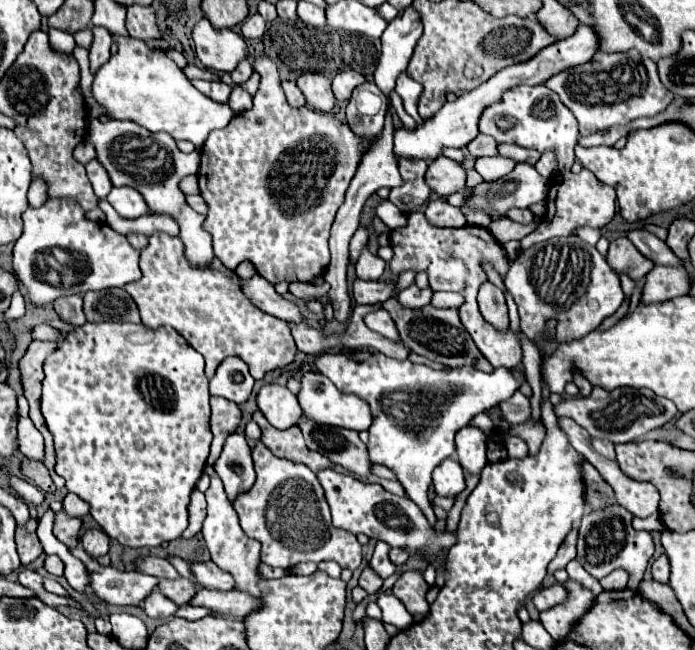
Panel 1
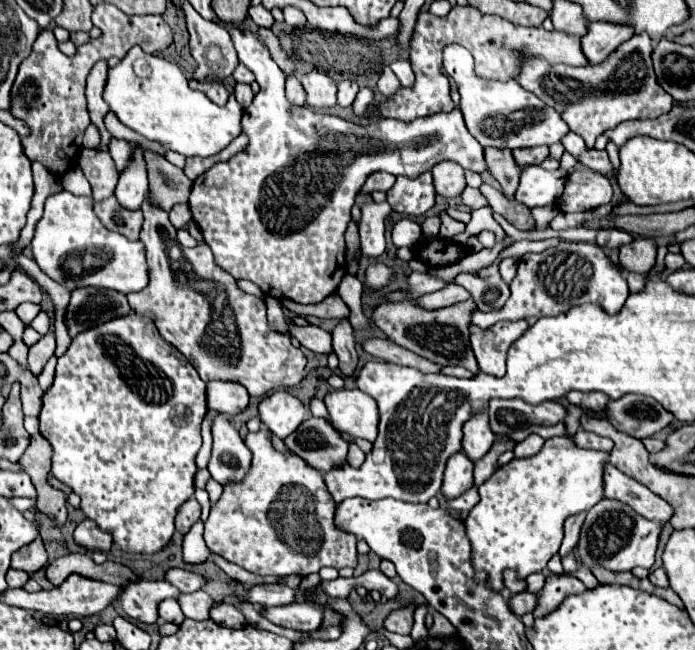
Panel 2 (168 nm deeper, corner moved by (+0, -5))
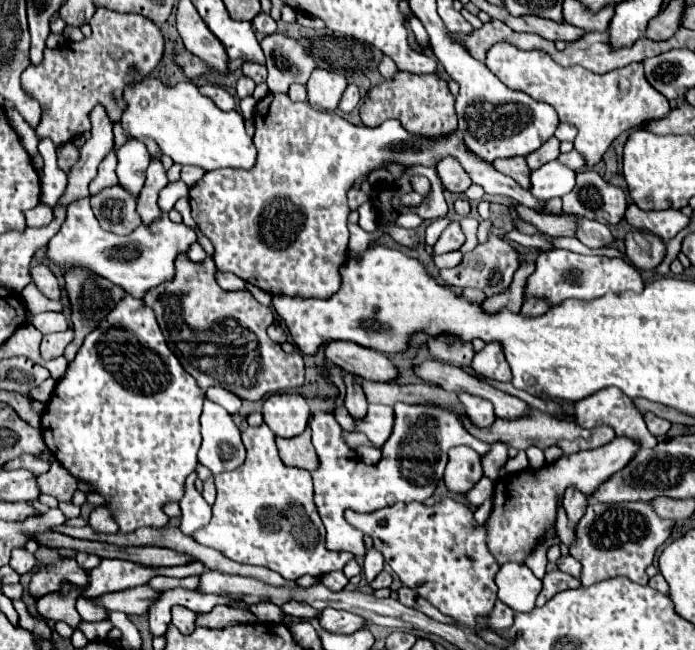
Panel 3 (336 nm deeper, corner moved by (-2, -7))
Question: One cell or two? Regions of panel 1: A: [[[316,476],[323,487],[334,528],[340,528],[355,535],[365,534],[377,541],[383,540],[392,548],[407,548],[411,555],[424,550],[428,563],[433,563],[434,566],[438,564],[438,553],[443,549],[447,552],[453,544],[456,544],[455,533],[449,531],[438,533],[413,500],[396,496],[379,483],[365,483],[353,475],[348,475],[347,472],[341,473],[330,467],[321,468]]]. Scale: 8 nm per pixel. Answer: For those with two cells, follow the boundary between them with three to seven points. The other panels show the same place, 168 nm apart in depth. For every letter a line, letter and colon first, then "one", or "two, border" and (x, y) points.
A: one

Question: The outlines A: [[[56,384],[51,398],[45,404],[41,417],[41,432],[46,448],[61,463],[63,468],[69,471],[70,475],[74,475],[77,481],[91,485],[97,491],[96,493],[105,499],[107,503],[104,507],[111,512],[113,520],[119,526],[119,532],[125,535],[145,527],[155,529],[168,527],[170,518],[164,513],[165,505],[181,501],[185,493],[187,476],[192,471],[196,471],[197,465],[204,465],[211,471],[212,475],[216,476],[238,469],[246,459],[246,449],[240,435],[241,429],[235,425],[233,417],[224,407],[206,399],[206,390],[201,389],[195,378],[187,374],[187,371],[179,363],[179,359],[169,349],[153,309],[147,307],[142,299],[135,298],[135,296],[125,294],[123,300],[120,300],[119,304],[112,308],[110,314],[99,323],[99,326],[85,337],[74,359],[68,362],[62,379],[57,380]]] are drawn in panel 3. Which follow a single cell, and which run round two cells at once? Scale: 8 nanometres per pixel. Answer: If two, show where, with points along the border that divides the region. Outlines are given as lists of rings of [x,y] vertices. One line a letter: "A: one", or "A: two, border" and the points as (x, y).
A: two, border (205, 397), (199, 412), (201, 442), (197, 459), (200, 464)

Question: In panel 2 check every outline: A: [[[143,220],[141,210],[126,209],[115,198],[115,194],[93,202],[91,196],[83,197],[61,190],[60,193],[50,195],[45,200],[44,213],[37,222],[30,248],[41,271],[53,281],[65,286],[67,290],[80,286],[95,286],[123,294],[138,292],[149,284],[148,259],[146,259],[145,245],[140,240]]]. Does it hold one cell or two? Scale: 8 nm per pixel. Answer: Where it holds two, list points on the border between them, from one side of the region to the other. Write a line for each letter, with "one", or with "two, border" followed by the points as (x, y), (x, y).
A: two, border (94, 202), (94, 213), (110, 230), (115, 230), (131, 240), (139, 240)

